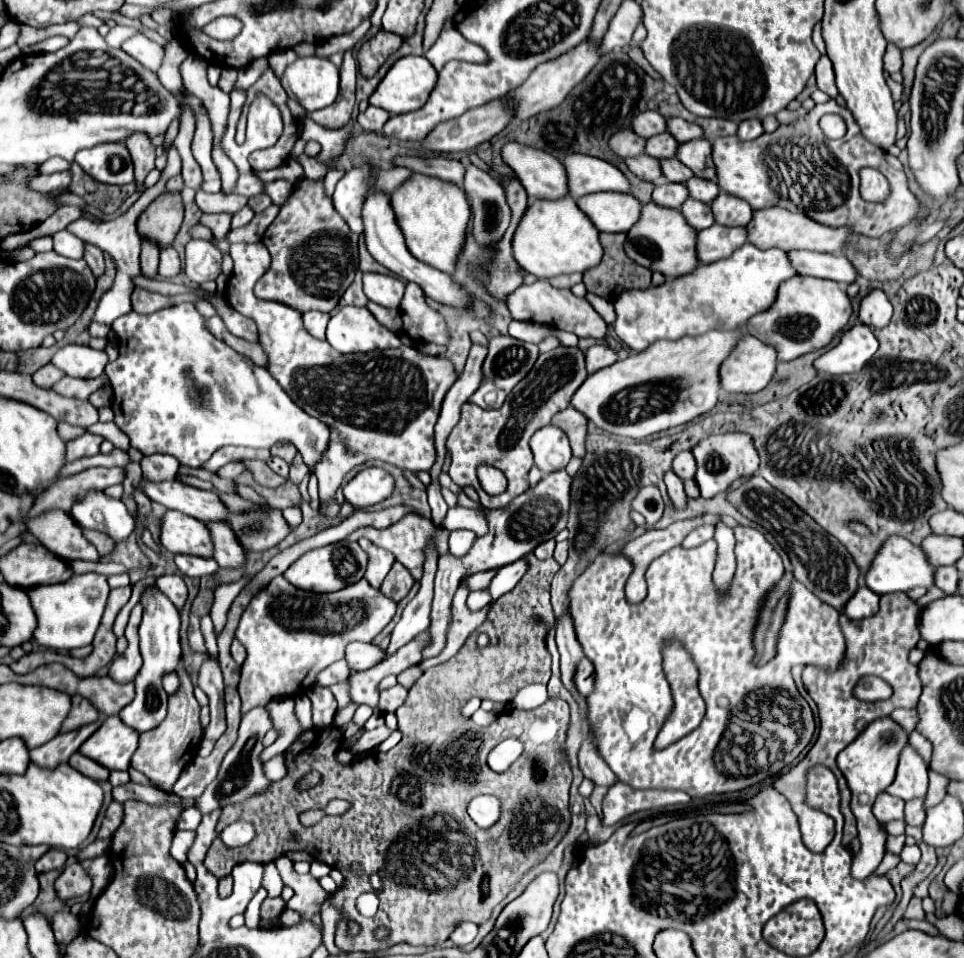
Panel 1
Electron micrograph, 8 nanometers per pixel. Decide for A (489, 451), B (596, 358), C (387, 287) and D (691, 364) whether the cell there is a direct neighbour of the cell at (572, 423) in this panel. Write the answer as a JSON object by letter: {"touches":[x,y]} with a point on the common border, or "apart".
{"A":{"touches":[557,412]},"B":"apart","C":"apart","D":{"touches":[581,412]}}

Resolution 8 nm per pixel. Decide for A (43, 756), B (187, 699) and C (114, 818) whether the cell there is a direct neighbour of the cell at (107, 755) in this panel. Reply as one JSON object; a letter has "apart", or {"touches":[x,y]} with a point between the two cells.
{"A":{"touches":[91,735]},"B":{"touches":[135,749]},"C":"apart"}

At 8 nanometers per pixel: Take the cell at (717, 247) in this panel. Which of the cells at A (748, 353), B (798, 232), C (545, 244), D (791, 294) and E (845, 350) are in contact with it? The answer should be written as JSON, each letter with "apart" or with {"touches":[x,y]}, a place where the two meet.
{"A":"apart","B":{"touches":[746,234]},"C":"apart","D":"apart","E":"apart"}

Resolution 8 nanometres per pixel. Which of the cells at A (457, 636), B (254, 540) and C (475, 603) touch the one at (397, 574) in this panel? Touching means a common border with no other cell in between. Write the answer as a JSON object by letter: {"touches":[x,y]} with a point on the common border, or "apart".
{"A":"apart","B":"apart","C":"apart"}

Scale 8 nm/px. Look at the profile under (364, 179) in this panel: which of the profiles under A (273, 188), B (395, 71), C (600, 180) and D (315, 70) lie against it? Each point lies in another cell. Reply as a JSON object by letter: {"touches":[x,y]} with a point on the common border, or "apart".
{"A":"apart","B":"apart","C":"apart","D":"apart"}

